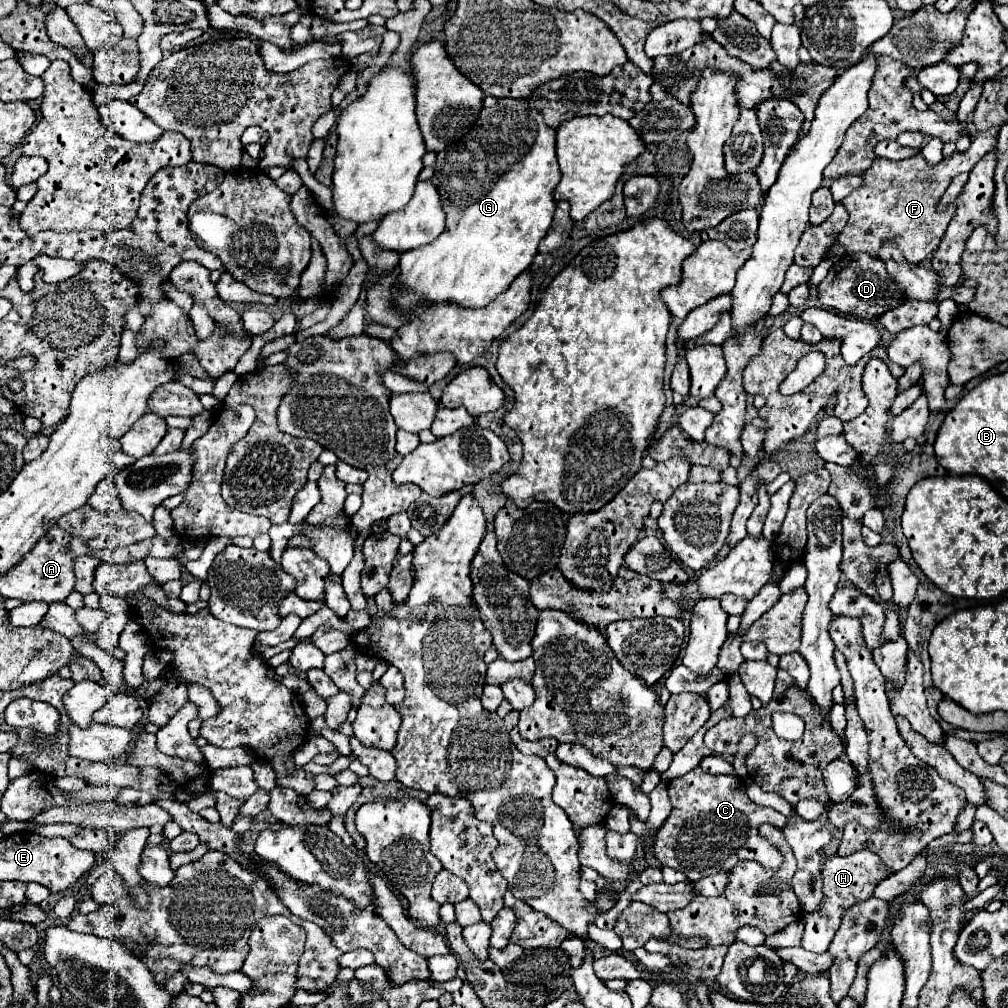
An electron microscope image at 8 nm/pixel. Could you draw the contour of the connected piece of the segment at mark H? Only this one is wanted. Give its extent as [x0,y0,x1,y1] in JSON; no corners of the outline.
[801,850,891,954]

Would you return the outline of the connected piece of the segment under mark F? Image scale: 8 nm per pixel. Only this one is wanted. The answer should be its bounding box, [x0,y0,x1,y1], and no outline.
[835,130,999,264]

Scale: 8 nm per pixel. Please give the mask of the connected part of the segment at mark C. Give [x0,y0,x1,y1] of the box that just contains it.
[657,766,787,882]

